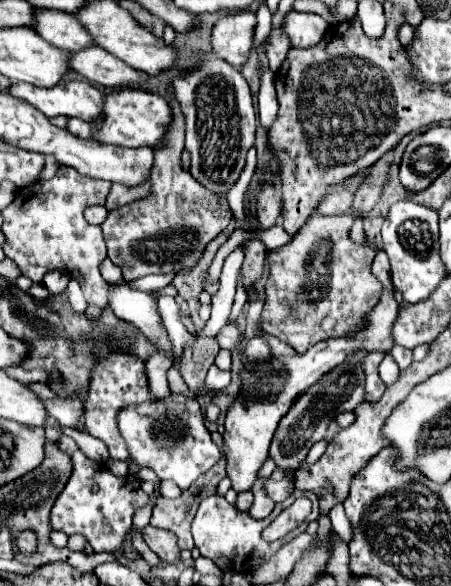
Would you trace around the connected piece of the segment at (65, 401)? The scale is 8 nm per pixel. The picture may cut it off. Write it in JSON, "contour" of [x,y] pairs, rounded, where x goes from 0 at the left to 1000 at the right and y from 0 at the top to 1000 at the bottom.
{"contour":[[[84,652],[84,655],[62,655],[102,689],[106,696],[106,706],[115,713],[124,713],[137,727],[146,730],[169,730],[169,720],[177,717],[177,710],[186,706],[186,689],[173,676],[129,676],[120,672],[102,655]]]}

